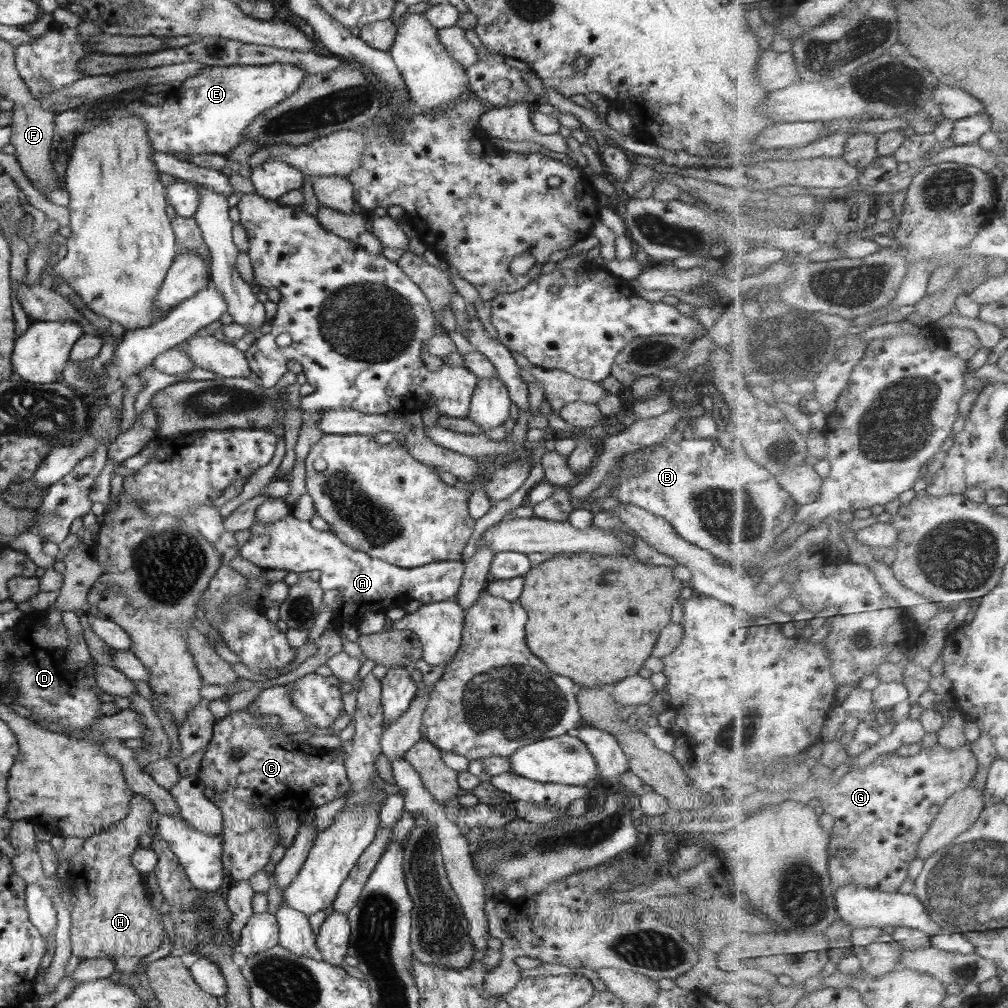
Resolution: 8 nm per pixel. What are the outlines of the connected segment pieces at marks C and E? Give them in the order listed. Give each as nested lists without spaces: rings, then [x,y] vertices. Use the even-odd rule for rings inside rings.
[[[249,705],[244,710],[231,711],[226,717],[215,719],[213,734],[202,758],[200,770],[196,774],[205,786],[215,790],[213,803],[223,814],[221,860],[229,883],[248,881],[258,870],[268,868],[275,842],[280,842],[277,812],[284,806],[302,816],[310,809],[334,801],[350,791],[344,750],[336,752],[333,749],[326,751],[324,748],[313,747],[308,744],[308,740],[299,741],[292,734],[278,732],[278,723],[278,716],[252,716]],[[238,750],[242,751],[242,756],[234,756]]]
[[[276,63],[262,66],[232,65],[232,66],[206,66],[202,72],[196,76],[183,81],[180,88],[172,89],[162,104],[148,106],[142,102],[132,102],[128,106],[128,111],[133,112],[143,119],[143,124],[147,125],[148,139],[155,152],[174,155],[184,153],[184,155],[200,154],[229,154],[236,146],[243,142],[244,132],[254,123],[258,116],[265,111],[280,105],[282,100],[293,96],[302,81],[306,79],[307,72],[304,69],[286,63]]]

